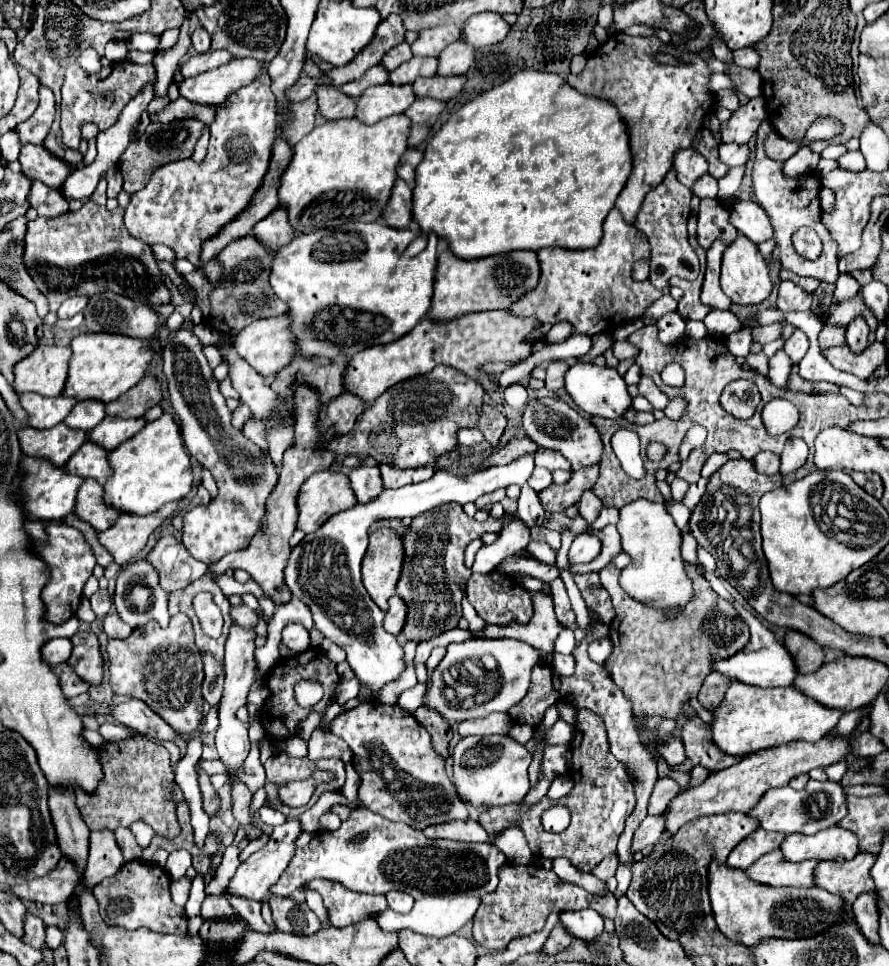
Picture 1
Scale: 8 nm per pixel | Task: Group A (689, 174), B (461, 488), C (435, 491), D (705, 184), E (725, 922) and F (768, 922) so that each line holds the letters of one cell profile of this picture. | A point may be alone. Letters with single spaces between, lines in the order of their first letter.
A
B C
D
E F

